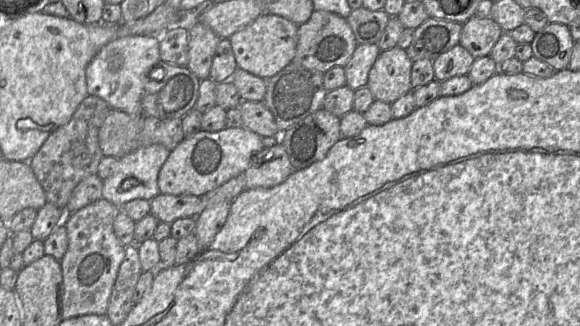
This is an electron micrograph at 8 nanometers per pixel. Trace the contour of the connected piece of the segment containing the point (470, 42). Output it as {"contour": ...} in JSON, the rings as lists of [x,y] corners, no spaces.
{"contour":[[[473,16],[462,25],[459,45],[474,58],[489,56],[504,31],[492,18]]]}

